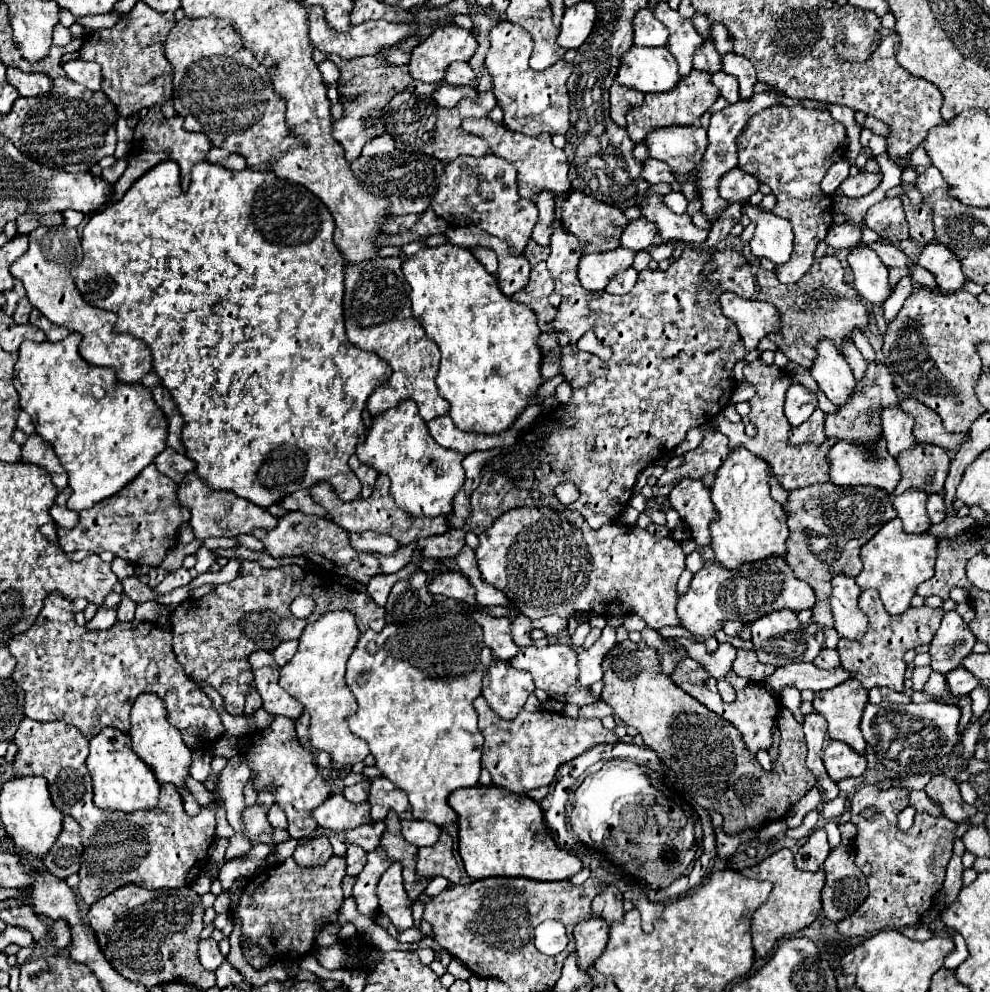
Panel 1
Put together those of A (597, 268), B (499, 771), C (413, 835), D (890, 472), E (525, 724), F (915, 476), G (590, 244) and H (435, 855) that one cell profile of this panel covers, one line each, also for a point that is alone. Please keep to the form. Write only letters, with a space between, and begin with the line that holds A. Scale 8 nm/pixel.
A
B E
C
D
F
G
H

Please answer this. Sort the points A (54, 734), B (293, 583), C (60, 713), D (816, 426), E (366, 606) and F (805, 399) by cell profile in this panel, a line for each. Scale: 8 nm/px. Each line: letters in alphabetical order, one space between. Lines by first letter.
A
B E
C
D
F

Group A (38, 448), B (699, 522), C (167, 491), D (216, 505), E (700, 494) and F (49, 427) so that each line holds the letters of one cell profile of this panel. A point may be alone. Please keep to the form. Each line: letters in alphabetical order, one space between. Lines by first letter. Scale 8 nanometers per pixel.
A
B E
C
D
F

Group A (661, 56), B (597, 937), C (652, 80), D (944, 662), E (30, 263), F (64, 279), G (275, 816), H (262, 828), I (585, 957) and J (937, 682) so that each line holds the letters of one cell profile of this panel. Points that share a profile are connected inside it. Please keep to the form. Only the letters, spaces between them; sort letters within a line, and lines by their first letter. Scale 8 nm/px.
A C
B I
D
E F
G
H
J

